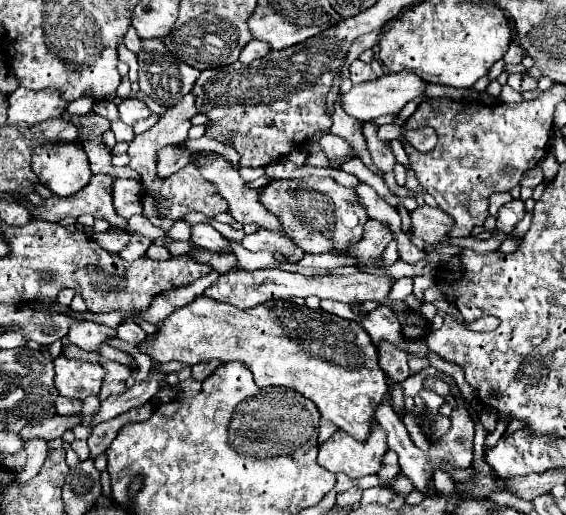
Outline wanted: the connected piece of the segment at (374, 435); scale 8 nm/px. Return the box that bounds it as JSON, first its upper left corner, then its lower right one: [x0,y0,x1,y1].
[319,422,387,478]

